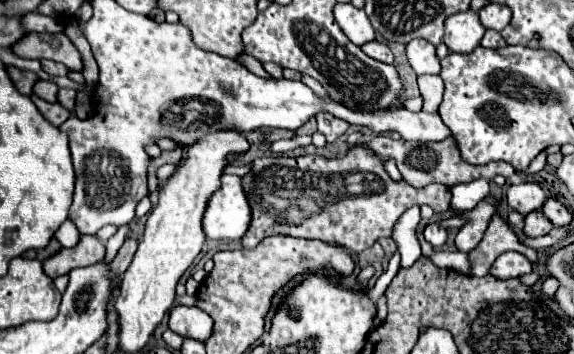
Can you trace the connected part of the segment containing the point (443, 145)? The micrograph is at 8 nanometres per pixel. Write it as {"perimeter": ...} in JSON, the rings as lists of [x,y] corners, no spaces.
{"perimeter":[[[376,136],[370,144],[364,144],[364,146],[372,148],[382,160],[394,158],[402,178],[416,188],[422,188],[422,186],[428,186],[428,184],[434,184],[434,182],[452,188],[454,184],[472,182],[472,180],[478,180],[478,178],[492,180],[496,174],[502,174],[504,178],[510,178],[516,172],[508,162],[490,162],[490,164],[484,164],[484,166],[472,166],[472,164],[464,162],[454,138],[446,138],[442,142],[406,142],[406,140],[400,140],[400,138],[394,140],[390,136]]]}

